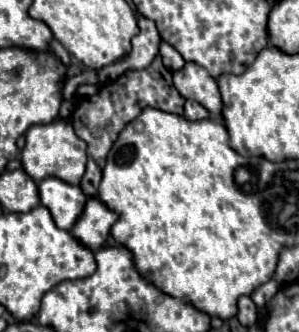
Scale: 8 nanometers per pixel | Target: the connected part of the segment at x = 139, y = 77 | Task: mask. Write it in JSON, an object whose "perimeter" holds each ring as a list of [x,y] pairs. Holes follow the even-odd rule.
{"perimeter":[[[157,55],[149,67],[129,69],[119,79],[103,83],[95,95],[85,97],[71,115],[71,125],[75,127],[77,137],[87,143],[87,157],[89,159],[87,159],[87,171],[81,179],[83,193],[87,197],[97,195],[105,157],[107,157],[113,141],[121,133],[121,129],[127,125],[127,121],[133,121],[145,107],[155,107],[155,109],[163,109],[163,111],[169,111],[175,115],[183,115],[183,105],[185,105],[185,97],[181,93],[177,93],[173,81],[171,81],[171,71],[165,69],[161,55]],[[91,127],[101,127],[103,135],[99,139],[95,139],[91,135]]]}

